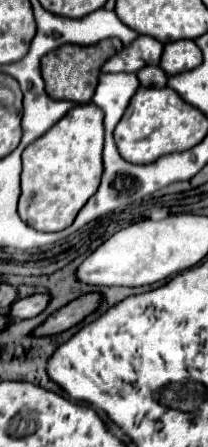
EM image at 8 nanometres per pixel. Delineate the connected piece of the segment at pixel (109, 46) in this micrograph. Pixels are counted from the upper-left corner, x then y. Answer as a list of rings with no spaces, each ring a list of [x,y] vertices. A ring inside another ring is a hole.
[[[111,38],[111,40],[103,40],[99,44],[93,46],[77,46],[77,44],[65,44],[49,54],[43,56],[41,60],[41,74],[45,80],[45,90],[51,98],[57,100],[71,100],[77,104],[87,104],[93,98],[95,86],[99,82],[99,74],[101,74],[101,66],[115,56],[117,52],[123,50],[121,40]]]

